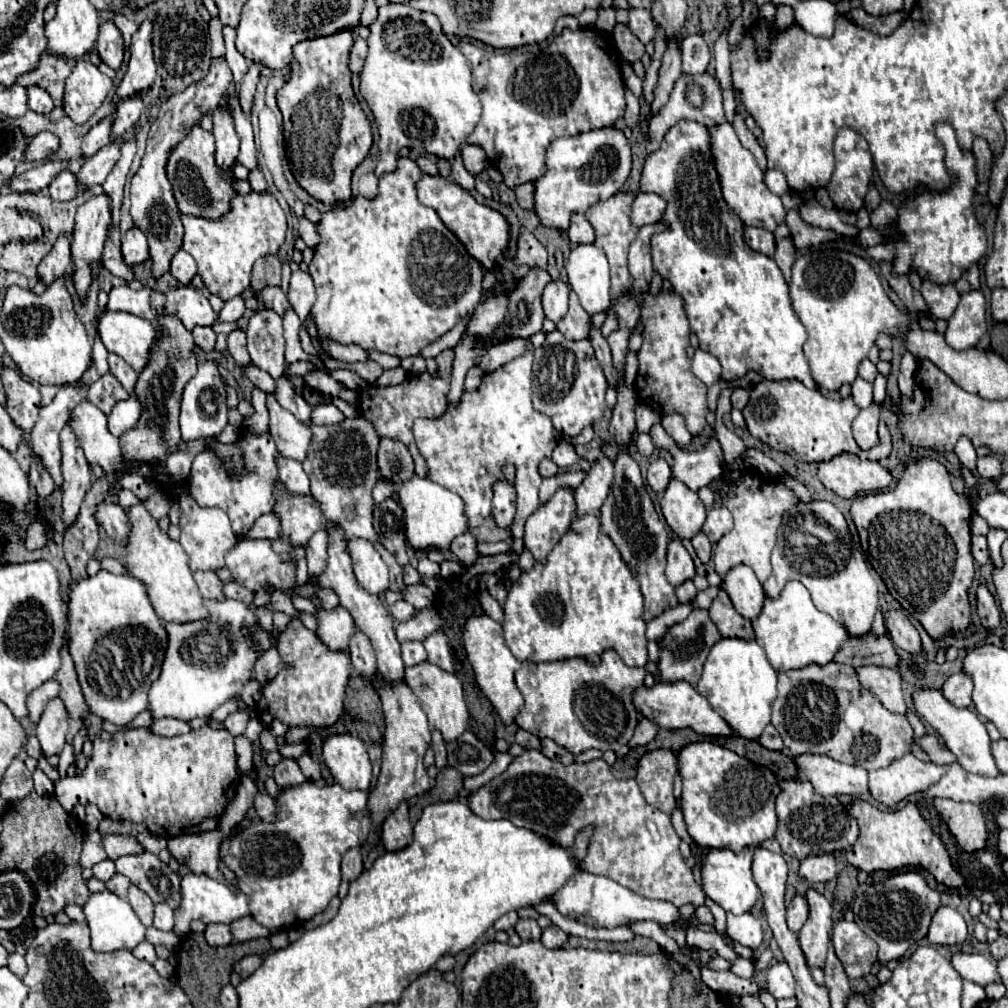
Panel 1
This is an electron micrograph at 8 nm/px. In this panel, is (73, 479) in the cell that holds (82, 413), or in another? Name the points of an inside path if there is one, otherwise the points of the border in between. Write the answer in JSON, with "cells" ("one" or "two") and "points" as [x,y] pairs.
{"cells":"two","points":[[67,424],[70,426],[72,433],[76,436],[77,442],[80,444],[81,450],[83,450],[84,455],[88,460],[88,463],[91,465]]}

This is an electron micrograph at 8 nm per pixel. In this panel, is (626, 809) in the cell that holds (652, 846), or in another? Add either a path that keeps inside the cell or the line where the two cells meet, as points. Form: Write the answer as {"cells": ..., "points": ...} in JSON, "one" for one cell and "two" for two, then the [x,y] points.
{"cells":"one","points":[[635,830]]}

